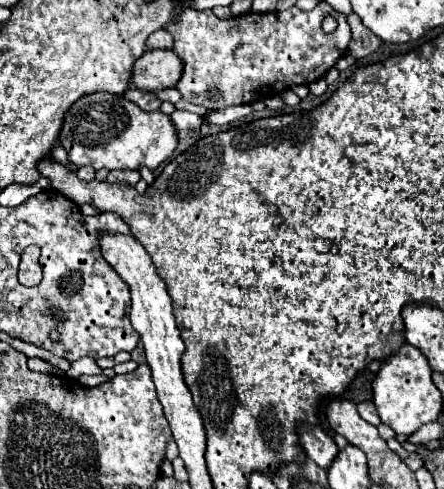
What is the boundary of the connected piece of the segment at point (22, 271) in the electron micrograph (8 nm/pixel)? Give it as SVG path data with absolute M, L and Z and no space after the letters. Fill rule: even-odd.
M36 245L27 247L21 257L18 280L26 287L37 286L42 279L42 269L38 263L40 249Z

